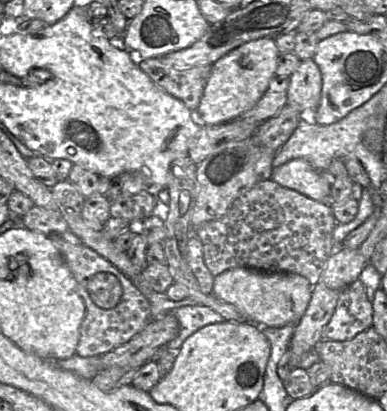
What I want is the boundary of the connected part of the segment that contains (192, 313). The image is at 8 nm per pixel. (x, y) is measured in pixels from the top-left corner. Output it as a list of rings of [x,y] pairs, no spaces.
[[[198,304],[198,305],[194,305],[194,306],[183,306],[183,307],[175,308],[175,309],[171,310],[171,311],[169,311],[169,312],[167,312],[167,313],[161,314],[160,317],[163,317],[163,316],[165,316],[165,315],[167,315],[167,314],[169,314],[169,313],[174,314],[175,317],[177,318],[178,323],[179,323],[179,332],[178,332],[177,336],[176,336],[174,339],[172,339],[170,342],[168,342],[167,345],[165,345],[165,347],[168,348],[168,349],[177,349],[177,350],[179,350],[180,347],[182,346],[183,342],[184,342],[189,336],[191,336],[193,333],[195,333],[197,330],[199,330],[200,328],[202,328],[202,327],[204,327],[204,326],[206,326],[206,325],[209,325],[209,324],[221,323],[221,322],[226,321],[226,319],[225,319],[224,317],[222,317],[220,314],[218,314],[216,311],[214,311],[214,310],[211,309],[210,307],[207,307],[207,306],[204,306],[204,305],[199,305],[199,304]]]

